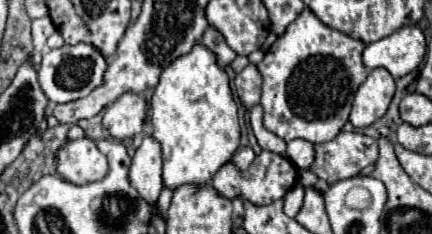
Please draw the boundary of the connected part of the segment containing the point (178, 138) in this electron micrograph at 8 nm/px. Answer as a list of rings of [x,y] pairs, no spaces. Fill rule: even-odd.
[[[202,44],[192,48],[190,54],[180,56],[168,68],[164,68],[160,82],[152,96],[152,138],[162,146],[162,180],[164,188],[176,190],[182,184],[204,186],[224,164],[228,164],[234,152],[240,146],[240,126],[238,126],[238,108],[234,104],[228,76],[218,68],[216,58]]]

